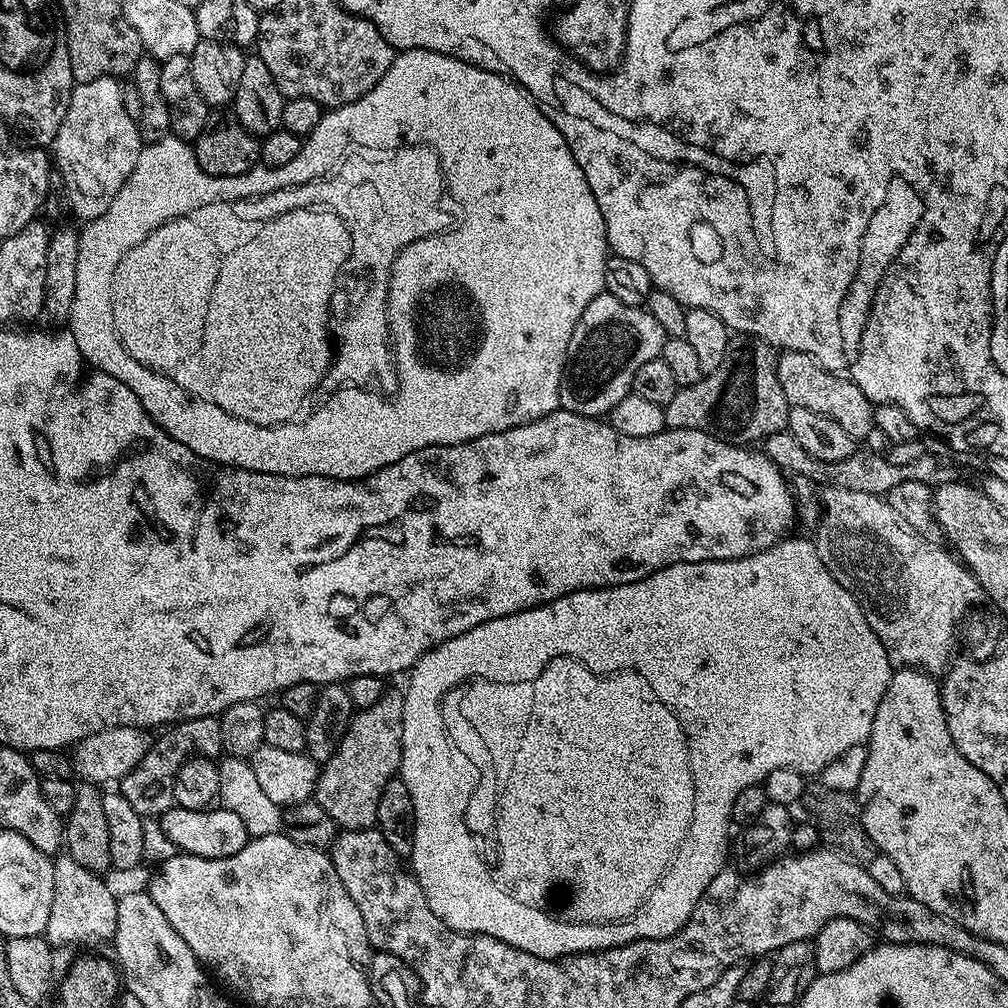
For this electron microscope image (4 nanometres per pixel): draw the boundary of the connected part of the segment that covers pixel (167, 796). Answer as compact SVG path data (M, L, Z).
M199 716L193 720L182 720L161 731L153 739L146 758L118 781L118 791L138 814L145 818L159 818L167 808L173 807L176 798L176 775L189 756L216 758L224 752L220 721L215 716Z

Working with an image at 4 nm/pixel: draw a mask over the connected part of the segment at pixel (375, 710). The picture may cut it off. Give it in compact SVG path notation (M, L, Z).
M385 691L374 706L359 709L348 724L346 734L334 750L334 754L319 769L316 777L315 801L334 818L337 826L344 830L363 830L376 824L378 814L378 798L382 798L382 790L386 790L386 782L390 782L399 773L402 758L402 714L404 713L404 697L399 691Z

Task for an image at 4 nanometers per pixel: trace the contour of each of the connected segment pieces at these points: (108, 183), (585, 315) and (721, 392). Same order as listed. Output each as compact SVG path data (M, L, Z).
M115 76L94 78L85 84L76 84L72 89L66 118L54 141L54 168L60 171L68 204L80 222L106 214L114 194L122 190L126 178L138 166L138 154L142 147L140 125L126 114L122 102L124 88Z
M600 292L582 310L582 318L578 318L578 326L574 326L574 334L570 334L570 346L564 352L564 369L560 379L560 408L566 412L577 412L583 416L597 418L607 417L609 410L618 406L622 398L626 398L632 390L634 374L645 362L657 359L666 337L662 326L654 322L647 307L626 306L626 302L618 302L618 298L609 292Z
M736 334L726 346L722 363L685 388L677 387L674 398L664 405L664 423L670 428L702 430L728 444L752 446L768 436L785 431L790 407L778 382L778 352L757 336Z

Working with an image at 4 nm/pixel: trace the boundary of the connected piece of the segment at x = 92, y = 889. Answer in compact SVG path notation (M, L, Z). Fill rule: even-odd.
M60 854L54 861L54 900L49 921L43 930L48 943L66 947L111 941L118 926L117 893L112 893L111 886L102 880L101 873L92 872L71 856Z

